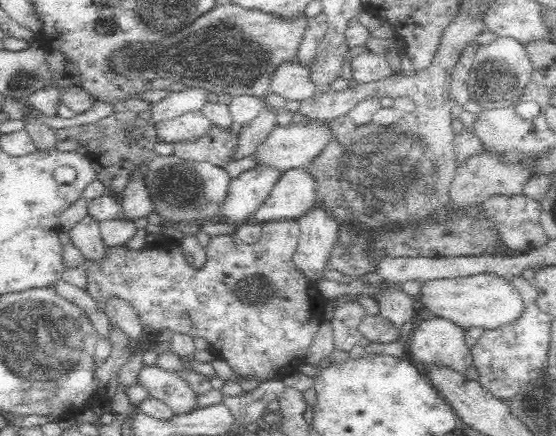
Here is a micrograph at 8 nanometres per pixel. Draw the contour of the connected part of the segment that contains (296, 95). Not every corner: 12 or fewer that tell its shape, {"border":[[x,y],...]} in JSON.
{"border":[[281,63],[270,89],[289,101],[308,101],[317,93],[311,67]]}

